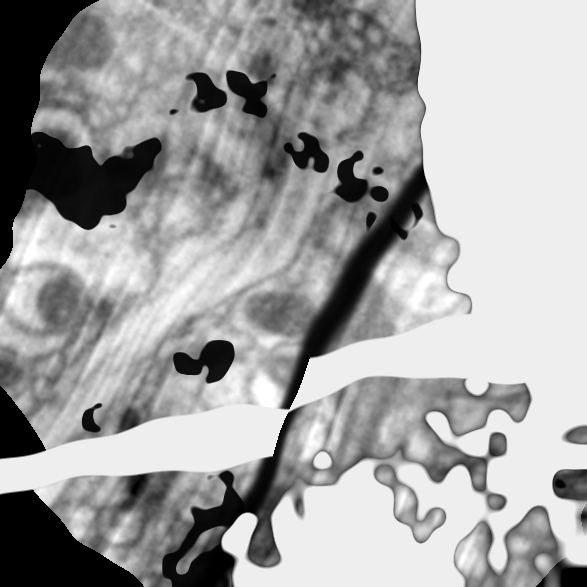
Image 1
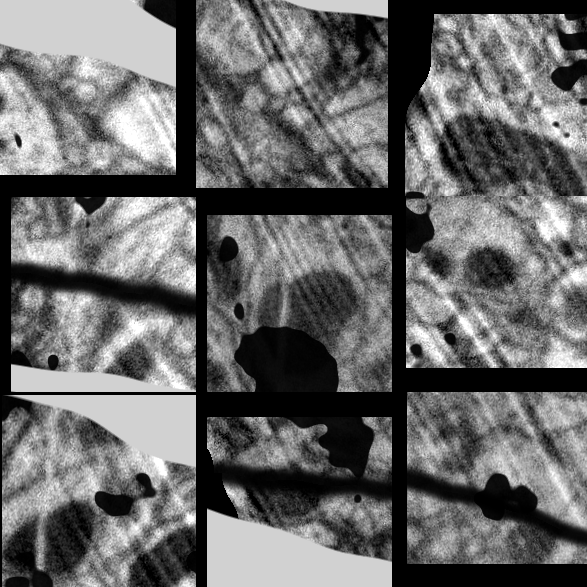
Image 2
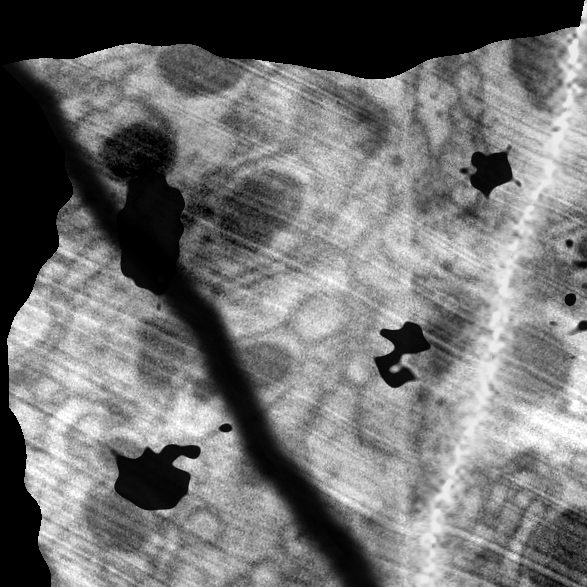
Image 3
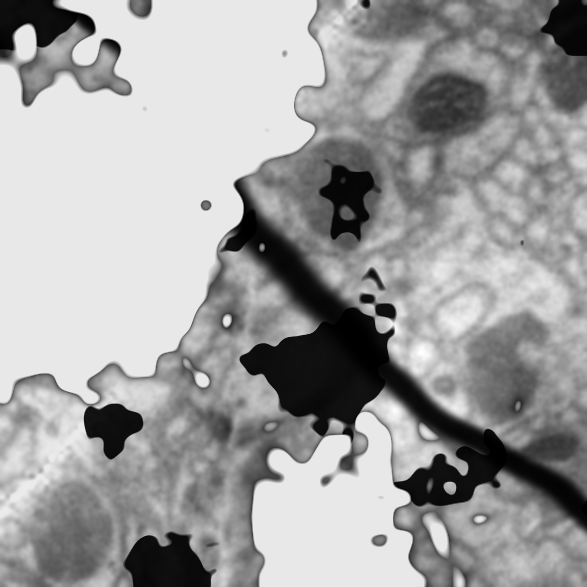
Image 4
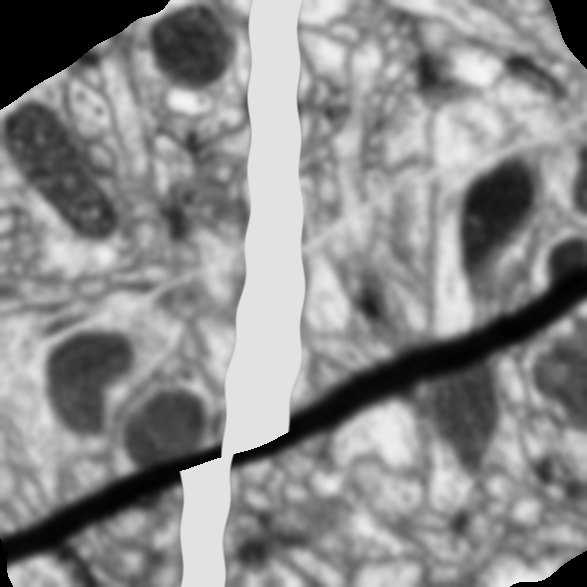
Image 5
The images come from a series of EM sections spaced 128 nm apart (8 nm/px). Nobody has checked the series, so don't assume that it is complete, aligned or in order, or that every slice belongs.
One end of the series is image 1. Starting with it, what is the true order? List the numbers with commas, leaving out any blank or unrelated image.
1, 3, 4, 5, 2

